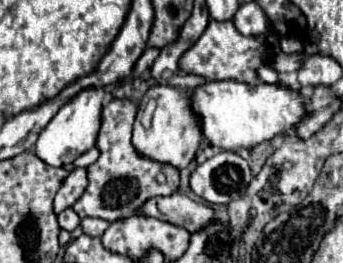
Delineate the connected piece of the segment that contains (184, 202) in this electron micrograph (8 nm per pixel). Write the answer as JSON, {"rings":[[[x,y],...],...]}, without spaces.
{"rings":[[[174,193],[170,197],[154,197],[144,203],[142,213],[184,227],[190,233],[202,231],[206,223],[218,221],[216,211],[212,207],[204,205],[202,201],[194,201],[182,193]]]}

